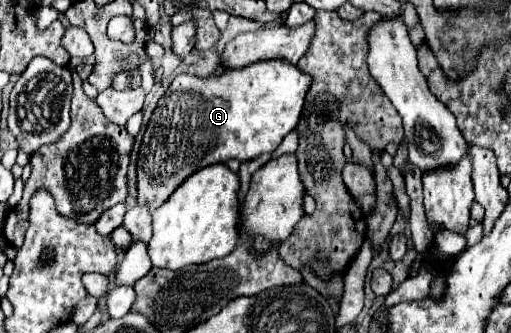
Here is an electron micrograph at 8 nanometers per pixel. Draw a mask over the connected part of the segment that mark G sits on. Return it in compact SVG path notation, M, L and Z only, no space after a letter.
M259 61L209 77L177 75L165 95L157 101L143 133L137 157L137 205L147 205L149 211L155 211L189 175L207 165L227 163L229 159L251 161L263 153L273 153L283 137L295 129L307 89L309 75L301 73L295 65L285 65L285 61Z

